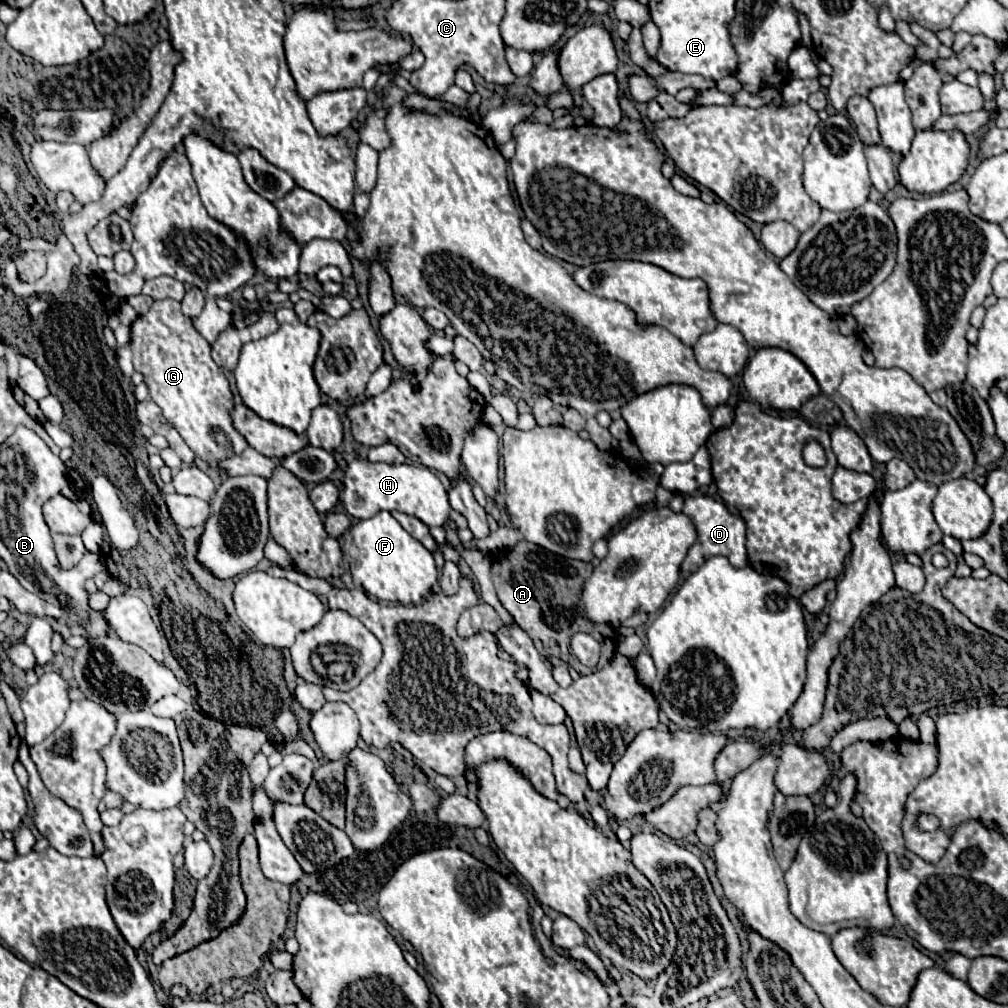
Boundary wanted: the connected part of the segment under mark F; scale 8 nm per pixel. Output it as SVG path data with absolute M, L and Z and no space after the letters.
M381 511L371 519L355 523L343 535L343 555L349 561L353 581L361 583L367 595L391 603L421 601L437 583L437 567L433 555L413 539L389 511Z

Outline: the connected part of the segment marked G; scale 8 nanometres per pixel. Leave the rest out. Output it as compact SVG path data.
M155 301L145 315L139 315L131 323L129 345L135 371L143 375L151 399L199 459L217 469L219 459L239 455L247 447L243 435L233 427L229 381L211 359L211 345L193 327L193 319L181 313L179 301Z

